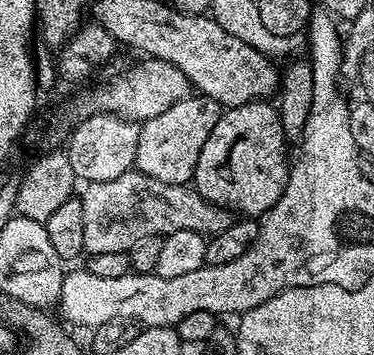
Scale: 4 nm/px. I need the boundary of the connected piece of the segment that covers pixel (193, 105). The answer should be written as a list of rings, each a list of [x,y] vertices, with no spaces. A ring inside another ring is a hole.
[[[194,93],[189,99],[176,101],[172,109],[164,109],[164,113],[145,120],[141,124],[136,145],[134,161],[137,170],[156,181],[189,184],[194,178],[196,161],[200,161],[200,149],[204,149],[208,133],[216,129],[216,121],[222,116],[223,110],[218,100]]]

